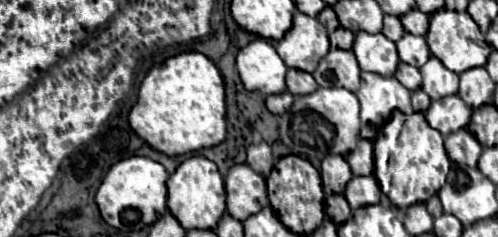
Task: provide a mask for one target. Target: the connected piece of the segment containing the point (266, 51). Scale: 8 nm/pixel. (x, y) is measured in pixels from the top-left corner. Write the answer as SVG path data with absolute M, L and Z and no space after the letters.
M256 39L240 49L236 65L248 91L260 91L264 95L286 91L284 77L288 67L266 39Z

